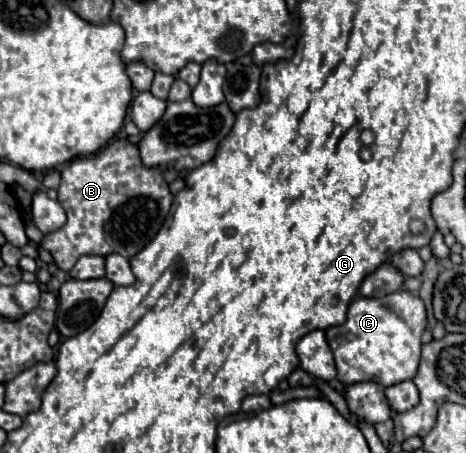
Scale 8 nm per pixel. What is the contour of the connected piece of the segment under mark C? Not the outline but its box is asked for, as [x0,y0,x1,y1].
[326,290,424,386]

